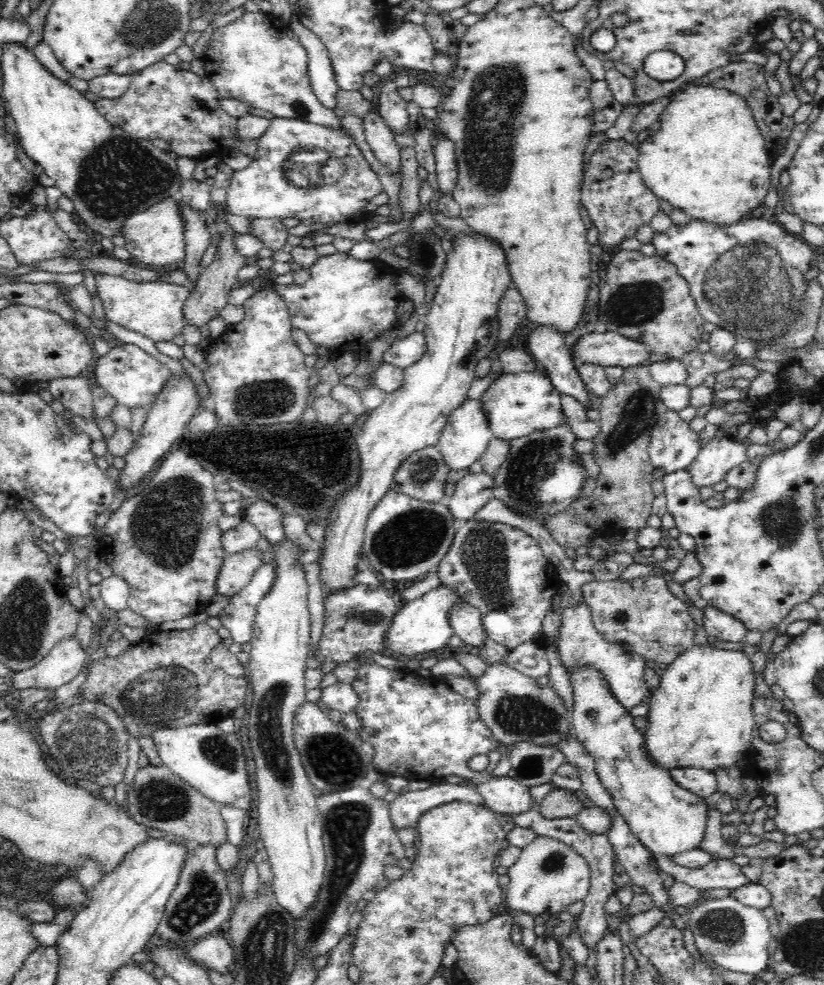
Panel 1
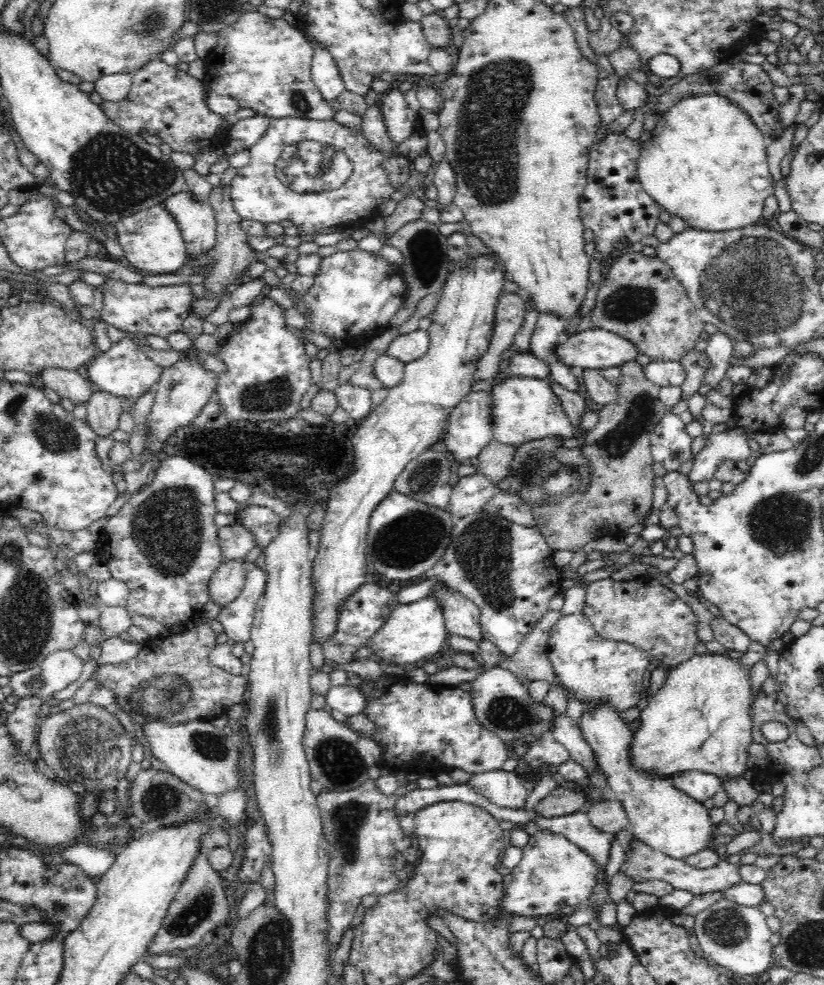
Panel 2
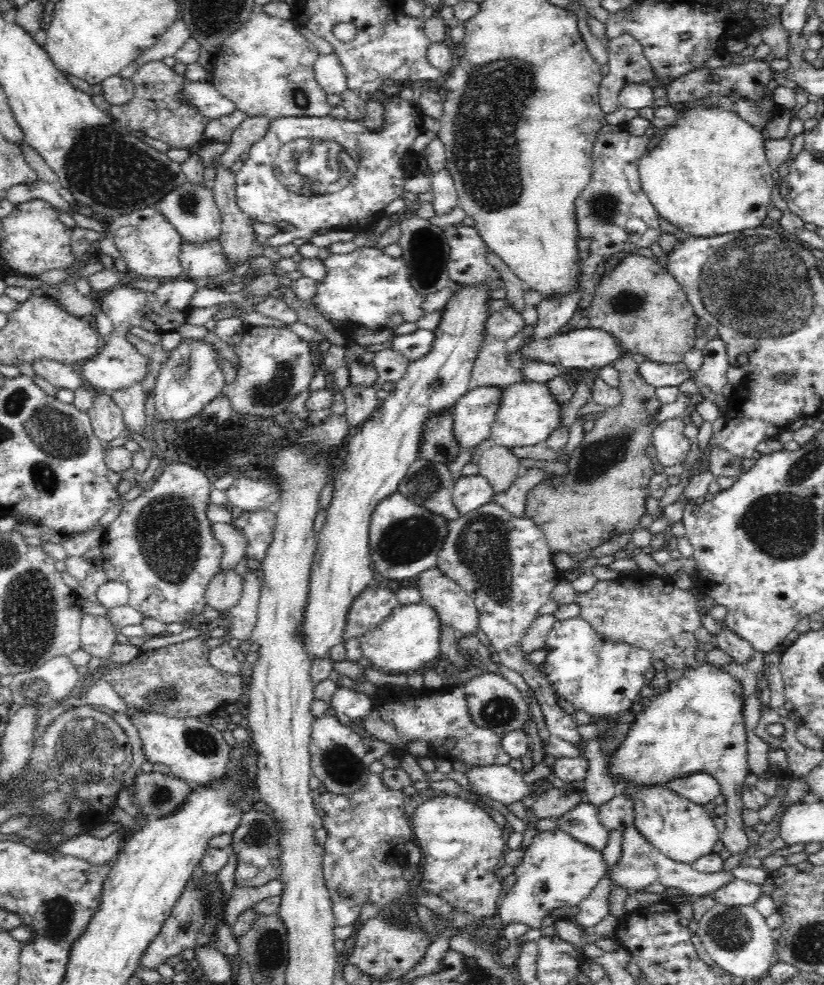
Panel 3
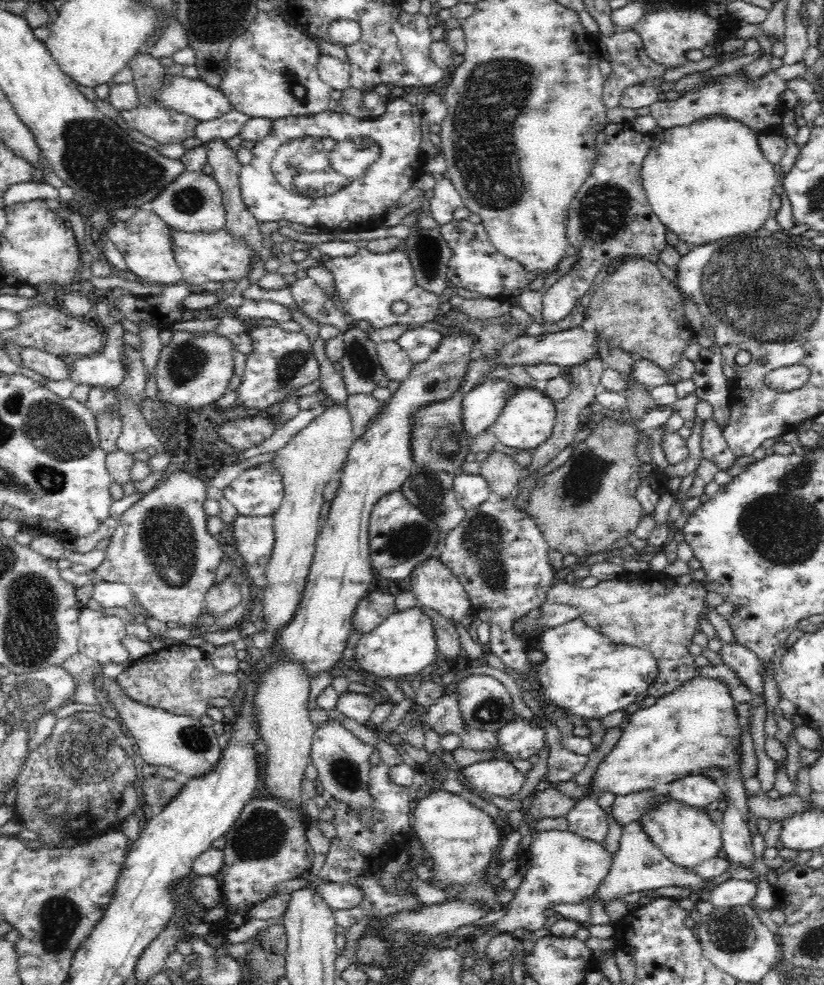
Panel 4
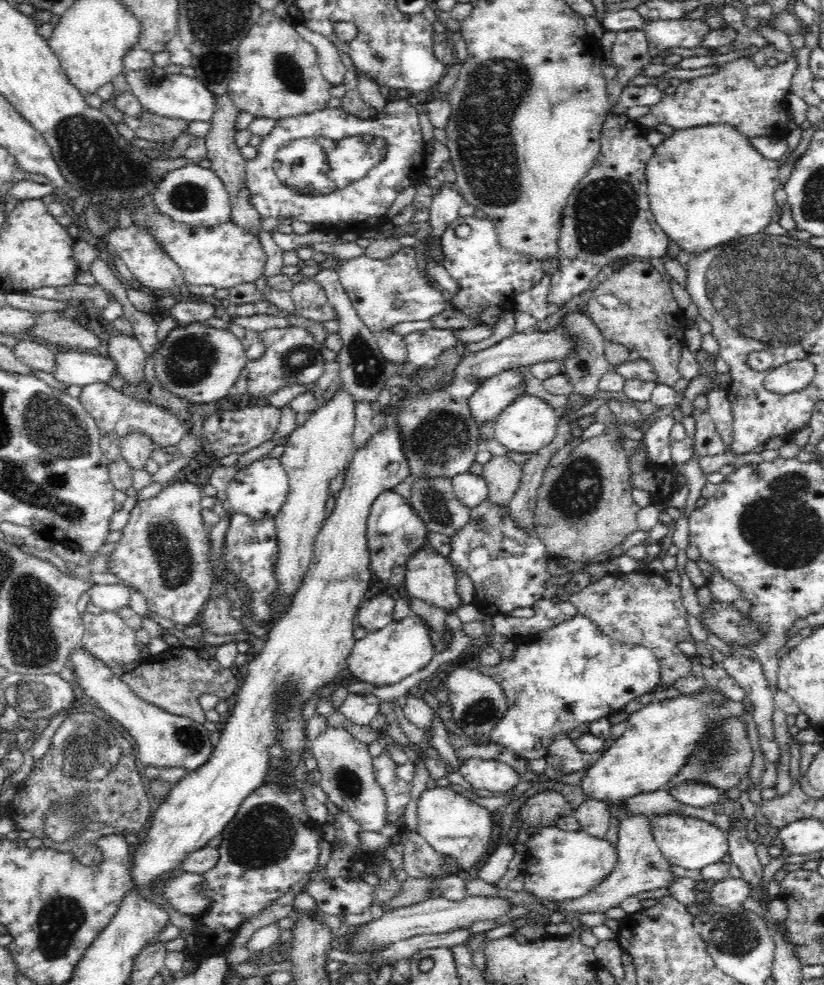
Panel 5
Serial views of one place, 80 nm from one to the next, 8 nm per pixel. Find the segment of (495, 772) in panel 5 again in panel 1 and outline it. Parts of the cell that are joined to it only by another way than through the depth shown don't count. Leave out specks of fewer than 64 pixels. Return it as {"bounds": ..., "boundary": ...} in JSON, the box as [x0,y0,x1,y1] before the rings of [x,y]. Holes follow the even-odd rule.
{"bounds":[475,776,538,816],"boundary":[[[510,776],[486,777],[477,781],[475,789],[482,795],[484,806],[503,816],[520,816],[538,809],[530,799],[530,787],[520,784]]]}

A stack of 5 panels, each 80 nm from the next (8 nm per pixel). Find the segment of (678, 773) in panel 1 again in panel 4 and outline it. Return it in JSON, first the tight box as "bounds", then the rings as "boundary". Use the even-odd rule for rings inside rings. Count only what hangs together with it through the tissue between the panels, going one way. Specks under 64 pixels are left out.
{"bounds":[667,774,723,808],"boundary":[[[705,774],[686,775],[668,783],[667,796],[688,806],[705,808],[720,798],[723,793],[721,785]]]}

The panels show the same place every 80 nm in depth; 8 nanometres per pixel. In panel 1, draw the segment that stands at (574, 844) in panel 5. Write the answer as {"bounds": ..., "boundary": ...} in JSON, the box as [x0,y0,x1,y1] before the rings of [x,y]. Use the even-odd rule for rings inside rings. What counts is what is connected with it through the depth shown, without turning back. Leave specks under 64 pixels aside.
{"bounds":[504,836,591,916],"boundary":[[[544,836],[521,849],[518,861],[508,869],[507,874],[510,877],[510,884],[507,890],[504,890],[504,907],[507,911],[514,913],[556,916],[566,911],[570,904],[584,901],[590,891],[591,871],[586,860],[570,846]]]}

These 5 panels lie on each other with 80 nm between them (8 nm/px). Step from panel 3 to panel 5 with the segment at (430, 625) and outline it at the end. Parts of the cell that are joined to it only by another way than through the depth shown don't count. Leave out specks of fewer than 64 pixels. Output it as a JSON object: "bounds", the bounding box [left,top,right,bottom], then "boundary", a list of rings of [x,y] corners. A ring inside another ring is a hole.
{"bounds":[347,614,435,686],"boundary":[[[410,614],[400,622],[391,620],[380,630],[367,633],[357,640],[347,658],[347,676],[351,681],[370,682],[374,686],[388,686],[422,670],[435,654],[433,636],[428,623],[418,614]]]}

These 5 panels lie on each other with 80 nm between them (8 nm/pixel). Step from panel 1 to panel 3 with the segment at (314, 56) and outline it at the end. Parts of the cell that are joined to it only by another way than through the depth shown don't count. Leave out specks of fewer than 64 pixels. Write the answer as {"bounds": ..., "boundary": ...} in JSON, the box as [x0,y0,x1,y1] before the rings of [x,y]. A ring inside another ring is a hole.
{"bounds":[313,53,347,94],"boundary":[[[334,53],[320,54],[313,67],[315,77],[326,94],[340,94],[347,89],[346,71]]]}

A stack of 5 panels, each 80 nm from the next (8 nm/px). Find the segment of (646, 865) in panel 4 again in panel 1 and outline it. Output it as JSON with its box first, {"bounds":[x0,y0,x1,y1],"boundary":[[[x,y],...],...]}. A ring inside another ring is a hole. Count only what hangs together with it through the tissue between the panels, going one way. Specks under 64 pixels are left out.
{"bounds":[654,855,750,891],"boundary":[[[654,855],[656,869],[660,875],[672,876],[675,882],[692,886],[698,891],[729,888],[734,891],[742,886],[748,886],[750,879],[746,878],[742,867],[733,860],[713,859],[703,868],[685,868],[679,866],[670,856]]]}

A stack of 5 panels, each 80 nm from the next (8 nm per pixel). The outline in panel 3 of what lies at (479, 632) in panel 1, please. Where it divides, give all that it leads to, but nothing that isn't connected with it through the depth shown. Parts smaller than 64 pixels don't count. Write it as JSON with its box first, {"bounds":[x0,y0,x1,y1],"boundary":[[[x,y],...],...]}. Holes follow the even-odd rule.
{"bounds":[416,568,479,637],"boundary":[[[437,568],[421,572],[417,577],[416,586],[419,588],[421,600],[434,607],[444,627],[454,629],[460,637],[477,634],[479,612],[474,601],[464,589],[459,588],[454,581],[449,580],[446,576],[442,576],[442,573],[437,572]]]}

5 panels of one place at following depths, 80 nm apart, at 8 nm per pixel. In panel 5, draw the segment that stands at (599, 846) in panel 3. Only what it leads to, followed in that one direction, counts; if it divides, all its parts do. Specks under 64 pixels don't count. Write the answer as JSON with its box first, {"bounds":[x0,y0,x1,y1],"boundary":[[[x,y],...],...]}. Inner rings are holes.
{"bounds":[572,798,610,840],"boundary":[[[588,798],[572,815],[580,824],[580,831],[600,840],[606,838],[610,828],[610,807],[603,800]]]}

